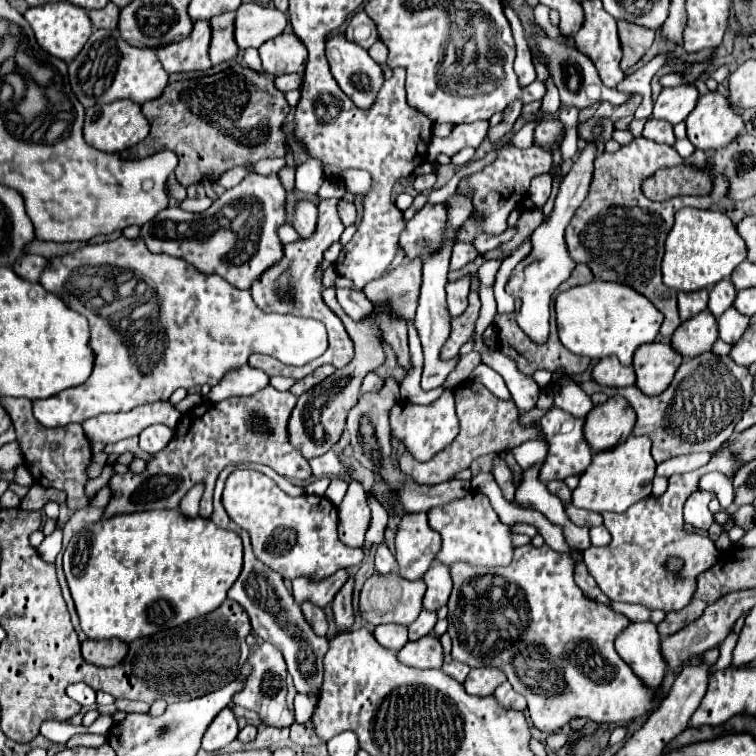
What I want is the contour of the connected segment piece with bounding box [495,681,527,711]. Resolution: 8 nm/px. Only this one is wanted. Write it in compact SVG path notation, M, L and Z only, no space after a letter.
M509 681L499 685L499 689L495 689L495 697L503 707L511 707L511 709L517 709L517 711L523 711L527 707L527 701L519 693L513 691Z

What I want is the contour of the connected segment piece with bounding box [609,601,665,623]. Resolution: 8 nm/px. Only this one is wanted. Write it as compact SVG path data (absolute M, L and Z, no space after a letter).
M611 601L609 607L615 613L625 615L629 621L653 621L653 623L659 623L659 619L665 617L663 611L651 611L651 609L641 607L641 605L627 605L627 603L615 603L615 601Z

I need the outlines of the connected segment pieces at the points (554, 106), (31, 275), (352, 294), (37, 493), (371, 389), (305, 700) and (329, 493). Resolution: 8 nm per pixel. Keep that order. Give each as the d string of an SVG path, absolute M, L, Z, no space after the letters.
M547 79L547 95L545 95L545 99L543 99L543 103L541 103L541 109L547 113L547 115L553 115L557 109L559 109L559 93L557 93L557 89L553 87L553 81L551 79Z
M23 255L23 261L17 261L17 263L13 265L13 271L15 271L19 277L37 283L41 271L45 269L45 265L47 265L47 259L41 257L41 255Z
M337 289L337 301L347 311L347 315L355 321L361 321L373 313L371 301L359 289Z
M33 483L27 495L21 500L20 507L25 511L42 510L49 501L61 504L66 501L66 494L63 491Z
M369 373L369 375L363 379L361 393L375 393L375 389L379 389L379 385L383 385L383 379L381 379L377 373Z
M297 693L295 695L295 721L297 723L307 723L313 713L315 713L315 705L319 703L319 697L311 697L311 695L303 695L303 693Z
M333 479L331 485L329 485L329 489L325 491L325 497L337 507L337 505L343 501L345 493L347 493L347 483L341 481L341 479Z

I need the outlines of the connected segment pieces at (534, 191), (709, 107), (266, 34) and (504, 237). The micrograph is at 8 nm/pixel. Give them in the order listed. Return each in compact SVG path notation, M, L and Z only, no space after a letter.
M545 173L545 175L535 177L529 185L529 199L535 203L535 207L543 209L549 195L551 195L551 175Z
M721 93L701 95L685 123L687 139L705 151L731 143L745 127L743 117L731 109L731 103Z
M249 1L237 9L235 41L239 49L247 49L247 47L257 49L265 41L281 35L285 31L285 25L287 25L285 13Z
M515 227L509 230L506 230L505 233L501 233L501 235L487 235L482 234L480 236L477 235L475 240L473 241L473 245L475 245L475 249L479 251L479 253L485 253L485 251L489 251L489 249L495 249L495 247L499 247L501 243L505 243L505 241L509 241L513 235L515 235Z

